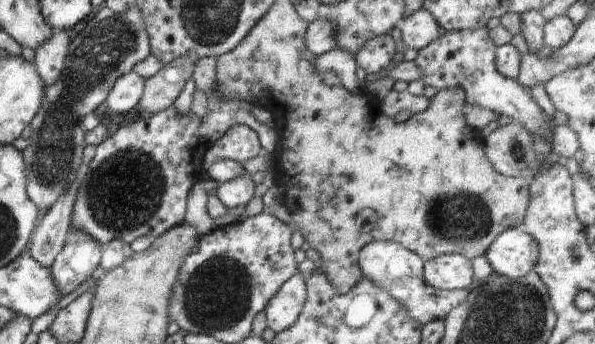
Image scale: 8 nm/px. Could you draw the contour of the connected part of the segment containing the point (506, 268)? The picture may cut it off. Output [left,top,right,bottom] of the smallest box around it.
[485,227,539,279]

